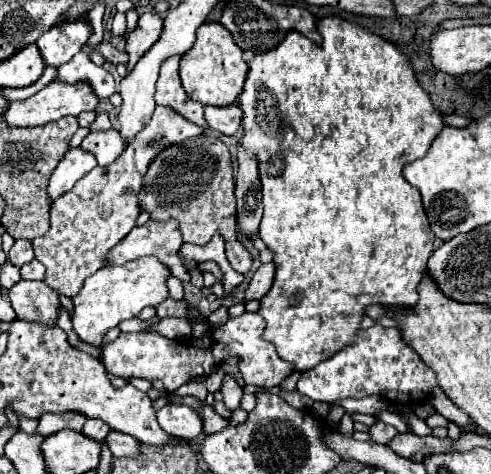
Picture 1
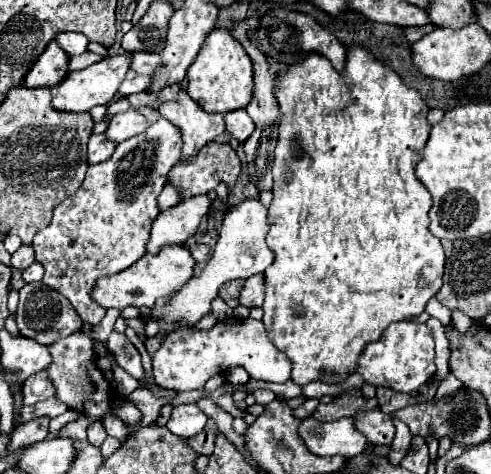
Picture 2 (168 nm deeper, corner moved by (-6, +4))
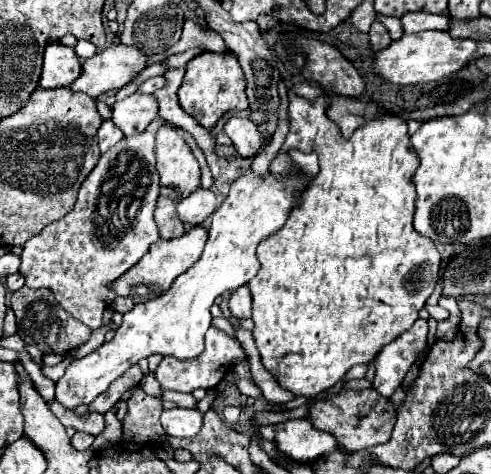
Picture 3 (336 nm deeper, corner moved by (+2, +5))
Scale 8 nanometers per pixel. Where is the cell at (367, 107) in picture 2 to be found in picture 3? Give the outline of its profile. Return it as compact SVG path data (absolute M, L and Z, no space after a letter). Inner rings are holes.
M288 90L288 136L282 144L282 148L278 150L278 154L274 156L274 160L270 162L270 172L272 174L292 174L292 170L296 170L296 166L292 166L292 158L290 158L290 150L300 150L300 152L316 152L318 160L320 160L320 172L308 182L308 186L300 192L298 202L292 206L286 224L270 234L268 238L264 238L258 244L258 260L262 264L260 272L252 278L252 282L248 282L254 304L252 304L252 320L254 320L254 340L258 346L258 352L262 356L262 364L268 368L268 372L274 374L276 382L294 392L296 396L308 396L314 398L316 394L320 394L322 390L334 386L352 366L356 364L368 364L382 346L386 346L388 342L392 342L394 338L398 338L398 334L402 334L404 330L408 330L416 318L420 308L426 304L428 296L434 292L436 282L438 282L438 272L440 272L440 252L434 246L434 242L430 238L424 238L420 234L416 234L414 226L412 226L412 218L414 218L414 210L416 210L416 190L414 190L414 182L412 182L412 174L418 168L418 154L412 150L410 146L410 134L408 134L408 124L400 114L388 112L388 110L380 110L376 118L368 120L366 124L358 126L354 130L354 134L350 136L350 140L346 140L340 132L340 128L336 126L336 122L332 122L326 114L330 106L330 98L328 96L318 96L314 102L300 98L294 94L294 90Z

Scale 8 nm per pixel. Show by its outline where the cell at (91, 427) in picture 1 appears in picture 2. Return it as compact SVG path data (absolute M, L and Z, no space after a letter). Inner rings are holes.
M96 421L96 423L92 423L92 425L88 427L88 443L92 443L92 445L96 445L96 447L100 447L104 439L106 439L106 431L104 431L104 427L102 427L102 423L100 423L100 421Z

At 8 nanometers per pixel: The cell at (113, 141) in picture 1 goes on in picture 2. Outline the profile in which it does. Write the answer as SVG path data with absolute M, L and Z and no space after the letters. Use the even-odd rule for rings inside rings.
M130 107L128 111L124 111L124 113L116 113L116 115L112 117L106 135L108 135L110 141L114 141L114 143L122 143L124 139L134 137L136 133L146 131L148 127L150 127L150 123L146 121L146 117L144 117L140 111L136 111L136 109Z

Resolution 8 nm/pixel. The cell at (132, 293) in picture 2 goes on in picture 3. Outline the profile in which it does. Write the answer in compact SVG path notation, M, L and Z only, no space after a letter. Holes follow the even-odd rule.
M194 226L184 236L174 238L174 240L160 238L158 242L154 242L150 246L150 250L140 258L140 262L136 266L132 266L132 270L128 270L108 288L114 290L118 296L130 296L134 302L148 302L152 298L158 298L160 294L164 294L164 290L168 290L168 286L174 282L174 278L178 274L182 274L184 270L188 270L196 264L196 260L202 254L204 242L206 242L206 230L202 226Z

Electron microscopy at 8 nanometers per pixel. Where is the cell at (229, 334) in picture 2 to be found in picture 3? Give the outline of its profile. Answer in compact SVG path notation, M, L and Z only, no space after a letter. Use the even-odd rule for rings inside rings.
M210 328L206 332L206 344L204 344L204 352L192 360L178 360L174 356L164 356L162 362L158 364L158 368L154 370L156 380L160 382L162 388L166 390L174 390L174 392L192 392L196 388L214 388L220 384L220 380L228 374L228 370L238 364L238 362L248 362L246 350L242 348L240 340L230 338L224 330L218 328Z

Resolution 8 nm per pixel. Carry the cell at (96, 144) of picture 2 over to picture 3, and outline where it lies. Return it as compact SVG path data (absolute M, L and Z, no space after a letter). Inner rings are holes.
M104 120L102 126L98 128L98 146L100 146L100 152L106 152L110 150L116 142L122 140L122 134L120 130L114 126L112 120Z

